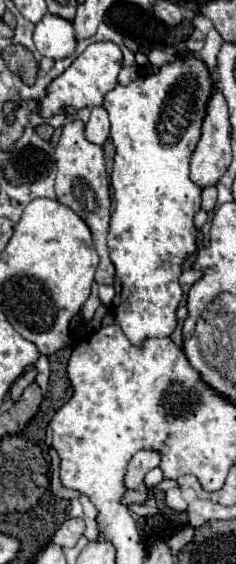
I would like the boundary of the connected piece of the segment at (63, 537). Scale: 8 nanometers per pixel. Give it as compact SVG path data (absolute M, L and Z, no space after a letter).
M71 518L61 524L61 528L53 536L53 542L59 546L75 546L77 540L83 536L83 532L85 532L85 522L81 518Z

